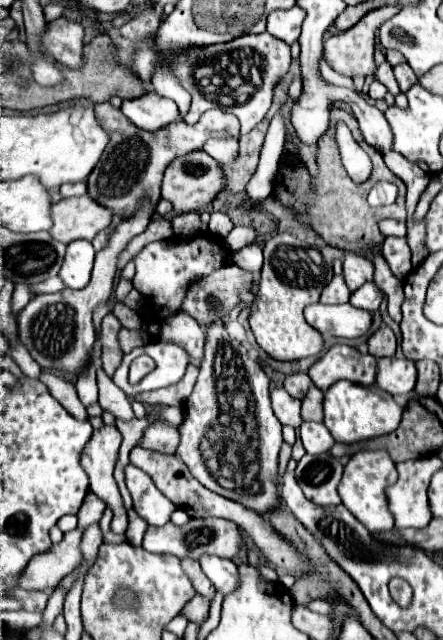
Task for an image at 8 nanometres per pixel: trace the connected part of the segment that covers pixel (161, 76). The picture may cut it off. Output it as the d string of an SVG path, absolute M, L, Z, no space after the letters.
M164 67L164 71L160 69L160 71L156 73L154 83L152 83L152 89L154 89L156 93L164 95L164 97L174 99L182 115L188 111L188 101L190 101L188 91L182 89L182 85L176 81L176 77L172 77L172 73L166 73L166 67Z

